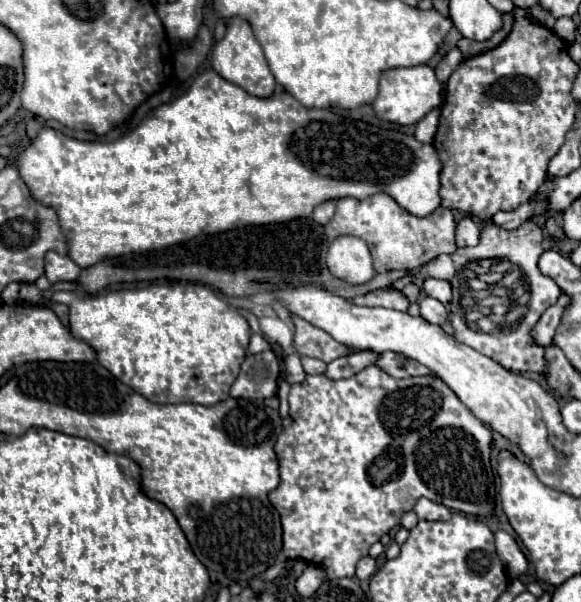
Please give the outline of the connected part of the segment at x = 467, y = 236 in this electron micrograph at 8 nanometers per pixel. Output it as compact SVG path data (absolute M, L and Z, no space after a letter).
M464 218L464 220L458 222L458 228L456 228L456 244L460 248L464 248L464 246L476 246L478 244L478 238L480 238L480 228L470 218Z

